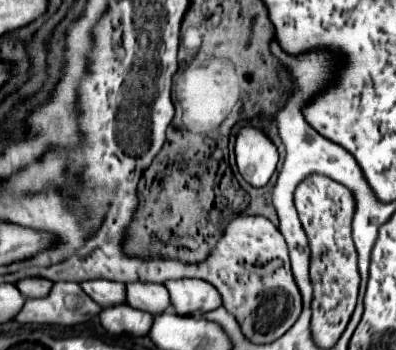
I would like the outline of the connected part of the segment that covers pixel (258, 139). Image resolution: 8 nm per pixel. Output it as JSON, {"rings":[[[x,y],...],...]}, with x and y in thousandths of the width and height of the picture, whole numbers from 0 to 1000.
{"rings":[[[609,363],[593,403],[604,494],[639,534],[664,534],[694,494],[705,437],[694,409],[654,363]]]}

